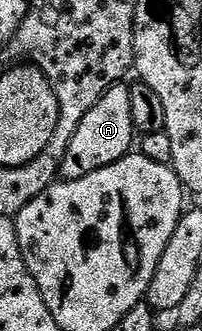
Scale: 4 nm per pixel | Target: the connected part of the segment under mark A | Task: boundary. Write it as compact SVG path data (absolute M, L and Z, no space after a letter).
M114 83L102 95L99 103L95 103L95 107L91 107L91 111L83 115L79 127L75 127L75 135L71 135L71 143L61 160L60 180L83 179L83 175L91 175L91 171L99 171L119 159L128 157L134 145L135 130L131 119L129 85Z

